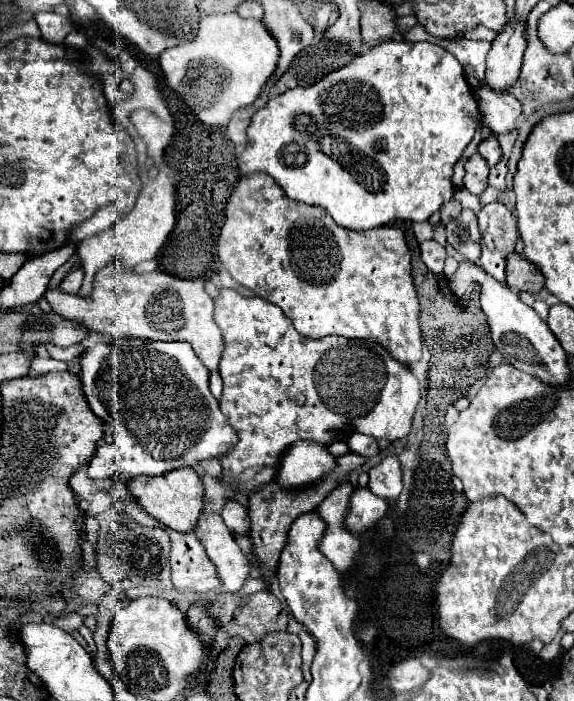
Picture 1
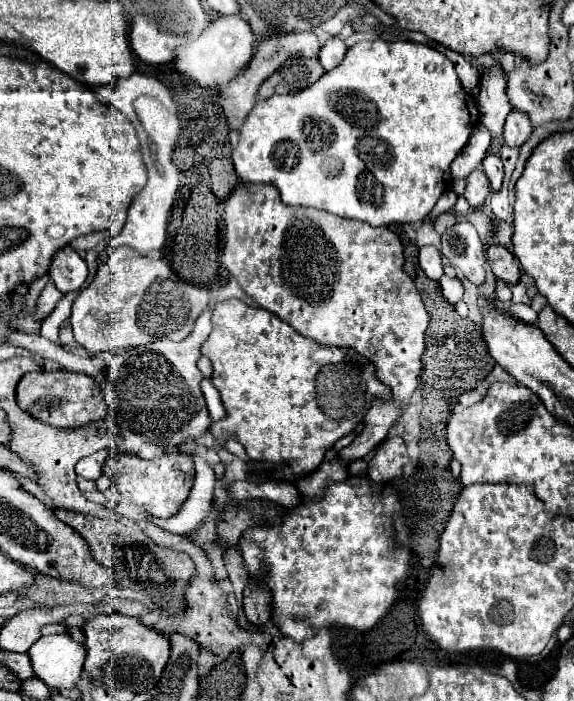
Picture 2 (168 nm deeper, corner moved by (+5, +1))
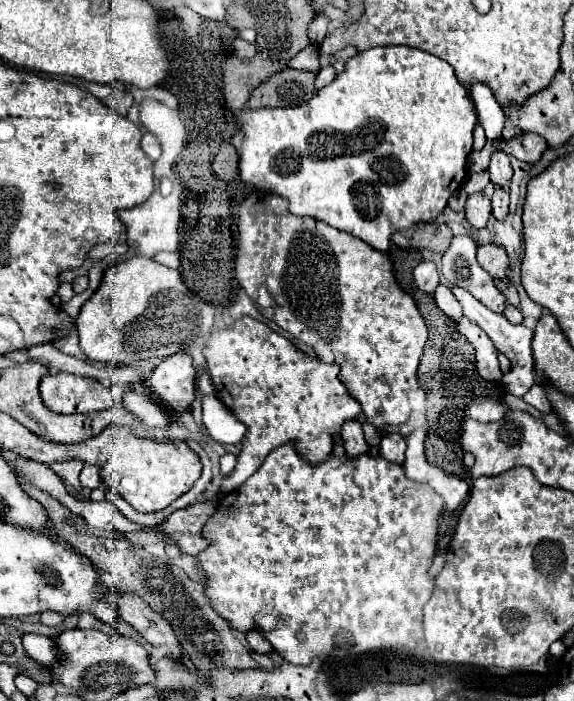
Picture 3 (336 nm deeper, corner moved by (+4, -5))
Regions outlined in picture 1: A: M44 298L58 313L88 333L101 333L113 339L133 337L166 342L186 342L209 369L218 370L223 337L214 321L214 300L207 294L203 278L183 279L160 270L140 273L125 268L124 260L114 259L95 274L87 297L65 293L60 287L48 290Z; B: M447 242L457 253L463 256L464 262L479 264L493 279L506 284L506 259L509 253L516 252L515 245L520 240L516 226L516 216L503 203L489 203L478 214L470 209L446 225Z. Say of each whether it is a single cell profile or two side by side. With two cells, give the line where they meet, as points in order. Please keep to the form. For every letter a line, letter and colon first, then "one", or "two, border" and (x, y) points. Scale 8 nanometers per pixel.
A: one
B: two, border (476, 214), (477, 226), (481, 233), (479, 263)

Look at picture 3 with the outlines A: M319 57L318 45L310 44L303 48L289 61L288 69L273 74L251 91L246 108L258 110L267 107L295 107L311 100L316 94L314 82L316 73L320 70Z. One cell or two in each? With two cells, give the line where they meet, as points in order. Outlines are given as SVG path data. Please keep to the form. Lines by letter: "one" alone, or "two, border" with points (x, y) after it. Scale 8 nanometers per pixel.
A: two, border (288, 67), (309, 70), (315, 73)

